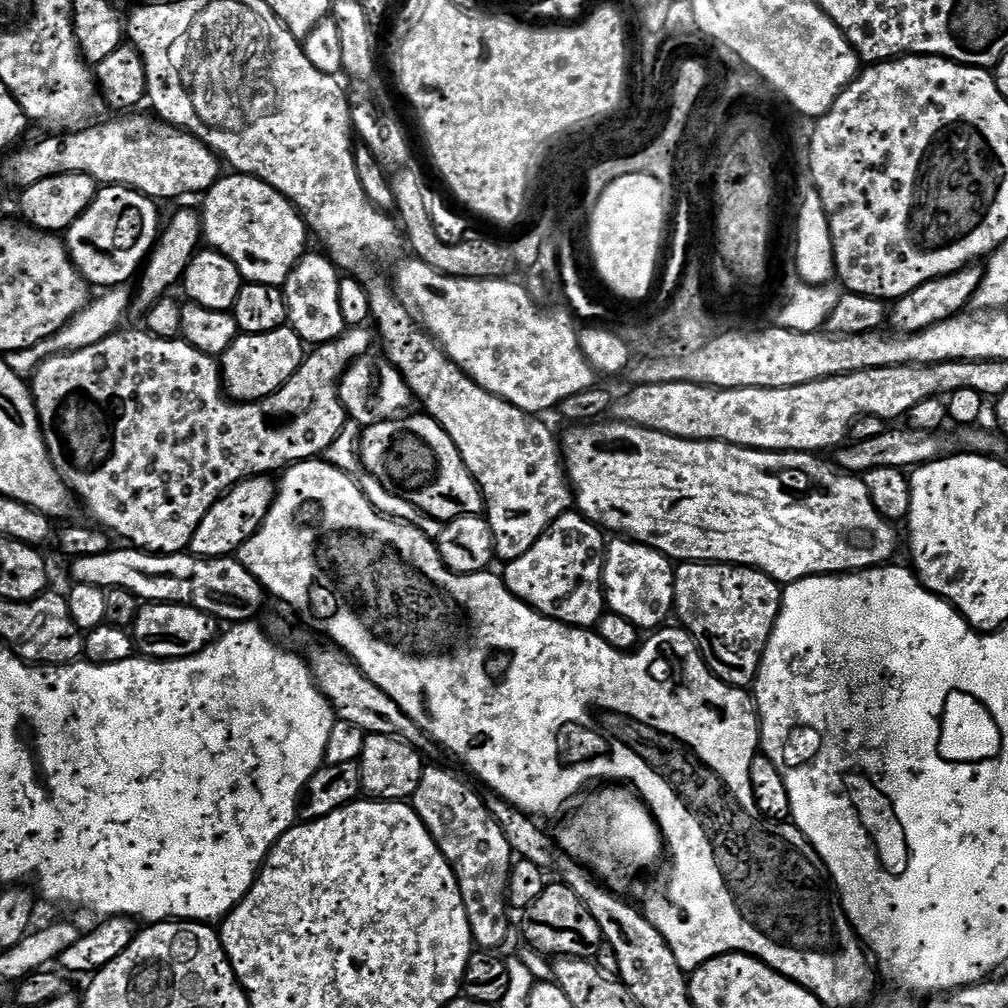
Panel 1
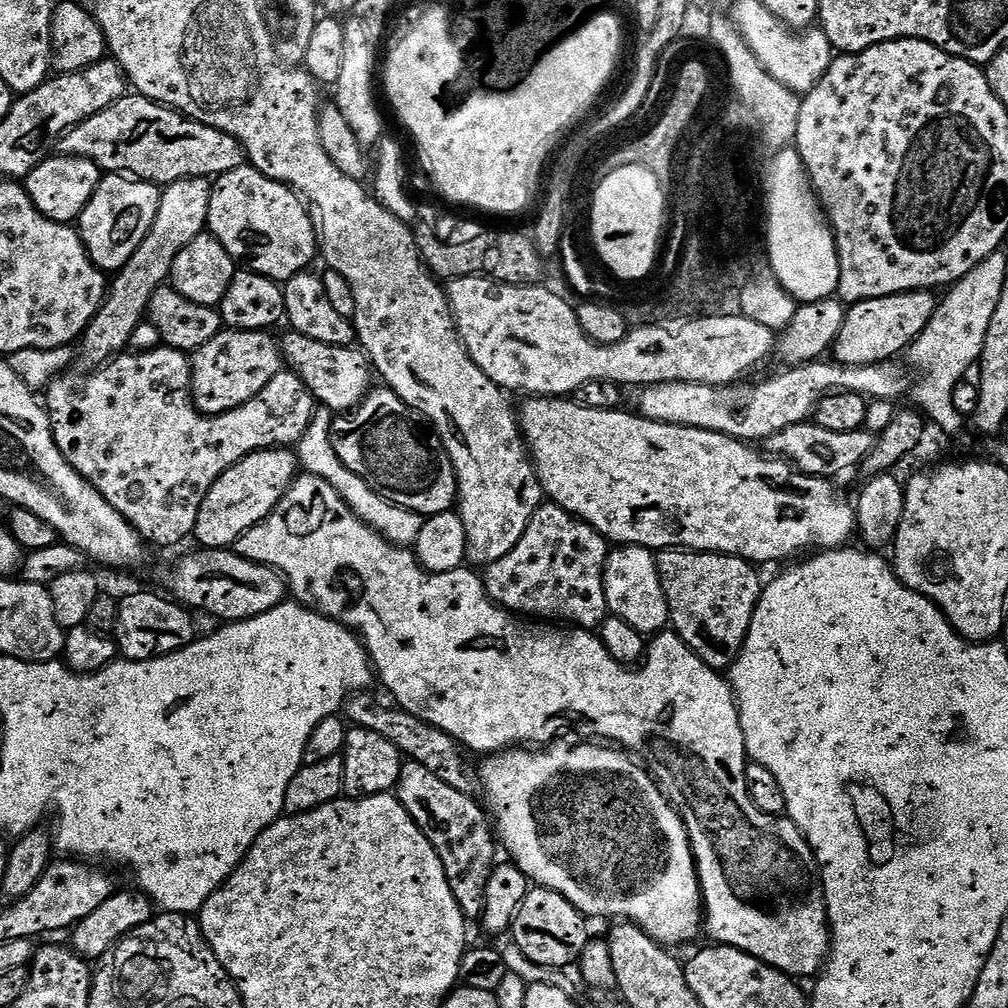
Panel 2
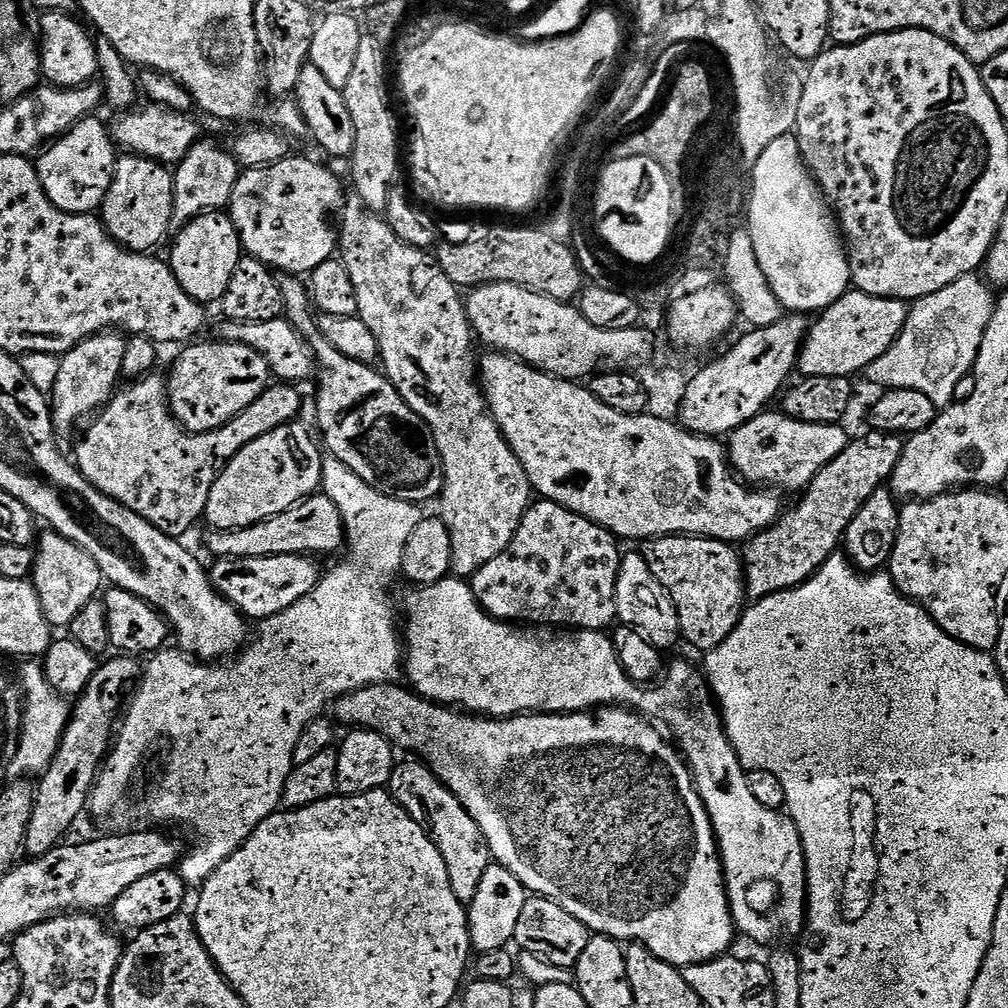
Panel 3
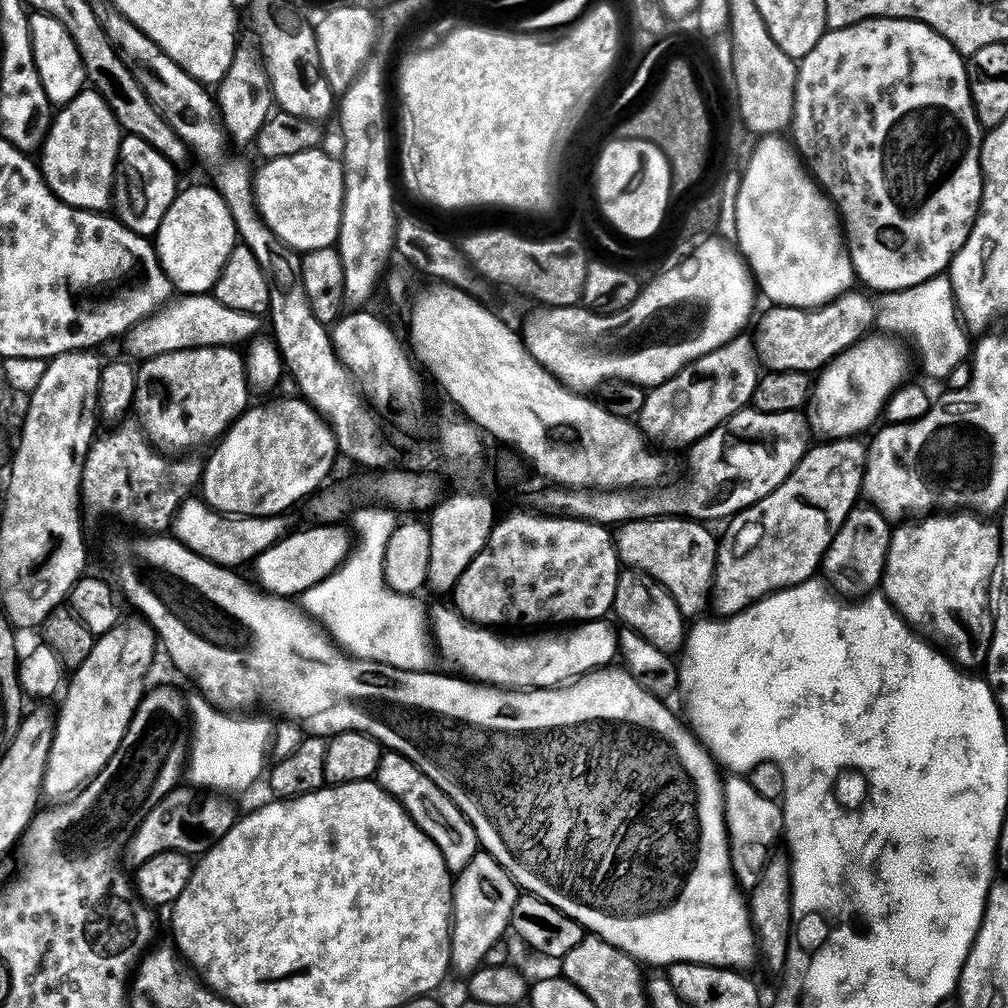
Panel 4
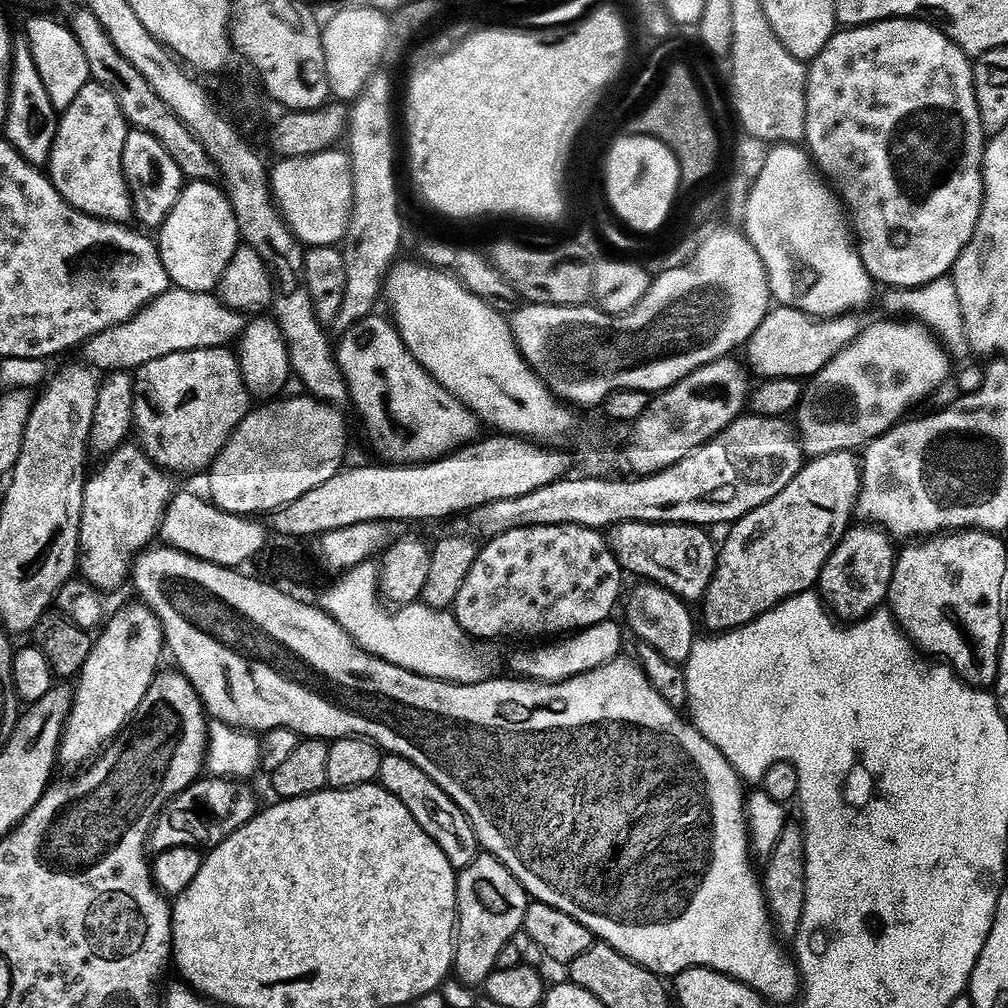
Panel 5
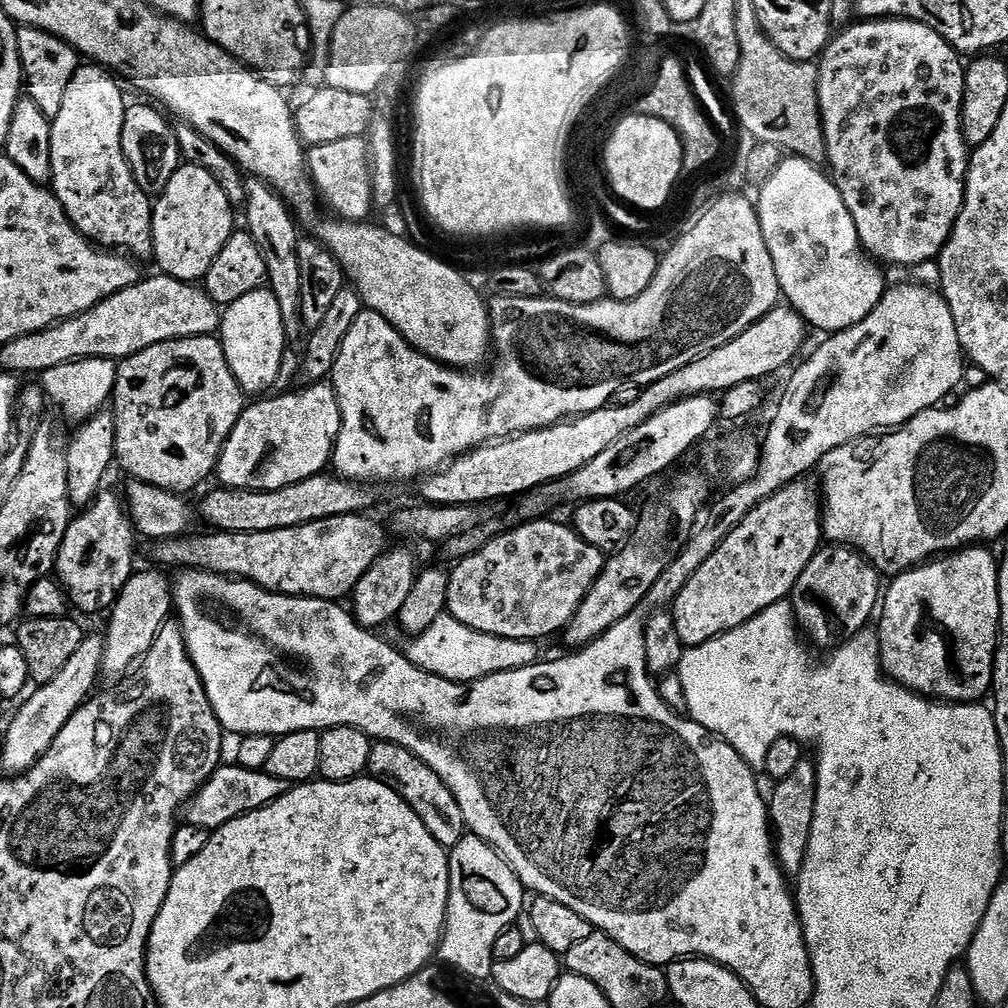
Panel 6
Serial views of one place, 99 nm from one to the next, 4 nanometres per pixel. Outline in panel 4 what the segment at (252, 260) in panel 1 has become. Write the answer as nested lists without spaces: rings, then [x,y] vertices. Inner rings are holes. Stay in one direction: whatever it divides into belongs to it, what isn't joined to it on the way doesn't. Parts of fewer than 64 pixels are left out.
[[[315,148],[306,154],[294,154],[294,158],[269,160],[261,172],[254,176],[256,205],[266,222],[266,226],[286,246],[295,252],[307,254],[327,248],[336,248],[342,235],[340,227],[344,221],[344,199],[346,198],[346,178],[344,166],[339,159],[327,156],[324,150]]]

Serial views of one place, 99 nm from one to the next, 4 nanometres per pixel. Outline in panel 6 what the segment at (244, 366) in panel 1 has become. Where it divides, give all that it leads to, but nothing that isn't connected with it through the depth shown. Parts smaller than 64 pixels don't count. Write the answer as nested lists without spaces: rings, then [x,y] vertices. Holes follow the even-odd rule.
[[[215,335],[158,342],[119,361],[110,401],[110,411],[116,419],[115,463],[120,463],[133,481],[188,494],[215,473],[220,451],[245,407],[246,396],[231,373],[223,346]]]

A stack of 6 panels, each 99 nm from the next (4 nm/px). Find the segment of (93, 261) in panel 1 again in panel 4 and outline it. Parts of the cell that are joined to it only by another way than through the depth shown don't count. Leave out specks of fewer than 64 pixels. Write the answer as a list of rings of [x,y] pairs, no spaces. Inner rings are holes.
[[[125,135],[120,141],[120,167],[118,169],[118,183],[114,189],[114,208],[117,217],[123,224],[139,236],[154,238],[160,232],[166,214],[176,201],[177,165],[162,158],[150,142],[142,142],[142,138]]]

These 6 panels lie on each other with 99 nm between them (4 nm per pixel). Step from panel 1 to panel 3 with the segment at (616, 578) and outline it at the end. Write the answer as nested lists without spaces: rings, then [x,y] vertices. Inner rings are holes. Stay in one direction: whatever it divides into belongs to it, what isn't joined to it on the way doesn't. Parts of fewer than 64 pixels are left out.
[[[636,552],[623,557],[620,562],[620,581],[616,584],[616,614],[625,625],[631,626],[648,639],[654,647],[669,650],[681,643],[680,618],[670,594],[652,574],[647,559]]]

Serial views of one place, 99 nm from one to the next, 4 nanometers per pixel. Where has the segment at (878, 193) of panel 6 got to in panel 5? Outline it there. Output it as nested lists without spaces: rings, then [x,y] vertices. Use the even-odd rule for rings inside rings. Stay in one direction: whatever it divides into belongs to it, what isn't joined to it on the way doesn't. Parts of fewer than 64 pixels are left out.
[[[897,18],[894,20],[879,20],[877,24],[863,24],[860,28],[848,28],[847,30],[837,31],[832,40],[826,47],[820,51],[815,60],[811,61],[806,68],[806,79],[808,81],[808,97],[806,98],[806,148],[810,153],[817,169],[822,173],[825,181],[834,189],[837,197],[842,201],[847,215],[850,217],[850,227],[854,233],[854,239],[860,250],[860,257],[866,266],[869,276],[873,281],[884,283],[884,286],[891,288],[914,288],[923,284],[928,284],[938,278],[945,277],[953,265],[956,264],[960,251],[968,243],[970,237],[973,236],[973,230],[976,229],[977,219],[980,217],[980,202],[983,191],[982,163],[984,158],[984,150],[986,147],[986,131],[985,125],[982,123],[980,108],[976,105],[976,87],[972,81],[972,64],[970,57],[958,47],[948,36],[945,36],[939,28],[928,22],[917,22],[912,18]]]

